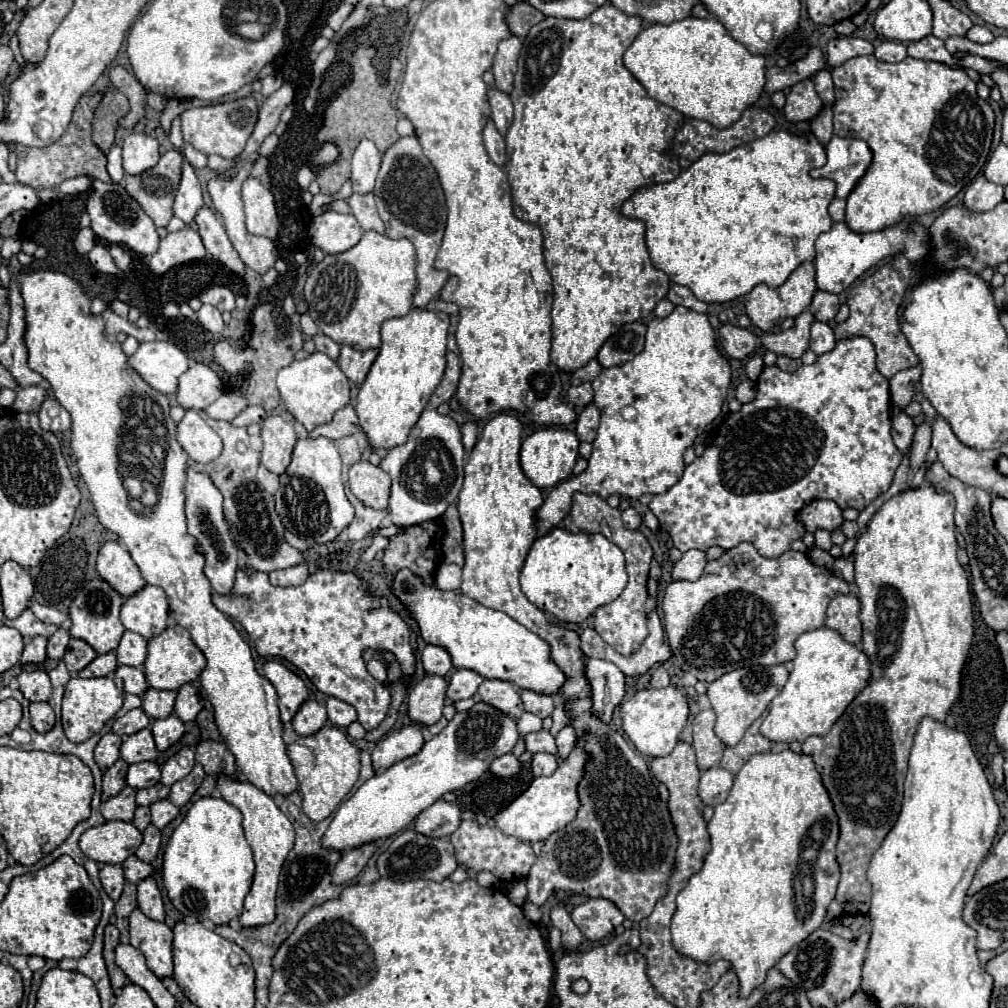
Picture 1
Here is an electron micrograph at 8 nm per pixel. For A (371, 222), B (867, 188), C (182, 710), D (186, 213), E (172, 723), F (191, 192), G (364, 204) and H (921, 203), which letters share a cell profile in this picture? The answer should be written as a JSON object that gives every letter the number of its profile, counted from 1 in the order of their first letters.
{"A":1,"B":2,"C":3,"D":4,"E":5,"F":4,"G":1,"H":2}

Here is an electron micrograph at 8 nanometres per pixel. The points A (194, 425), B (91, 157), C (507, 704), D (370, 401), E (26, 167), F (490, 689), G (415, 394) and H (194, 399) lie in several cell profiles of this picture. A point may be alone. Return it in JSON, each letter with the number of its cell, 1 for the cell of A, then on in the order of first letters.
{"A":1,"B":2,"C":3,"D":4,"E":2,"F":3,"G":4,"H":5}

